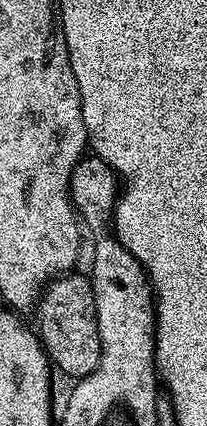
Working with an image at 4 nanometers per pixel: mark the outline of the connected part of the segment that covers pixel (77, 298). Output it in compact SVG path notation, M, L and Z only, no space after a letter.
M67 272L47 283L37 303L41 341L50 361L71 377L78 380L89 376L101 360L101 336L97 328L95 297L91 295L91 283L79 272Z

